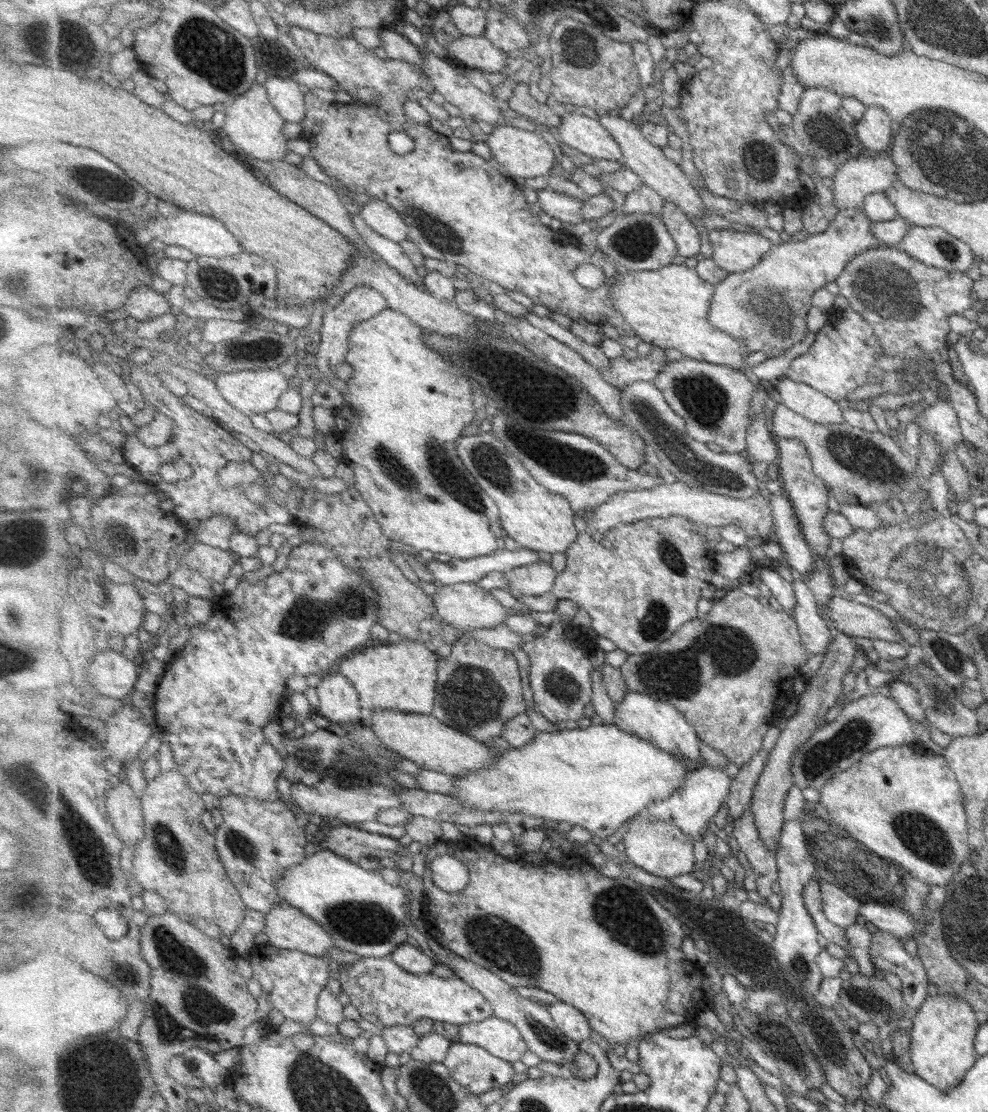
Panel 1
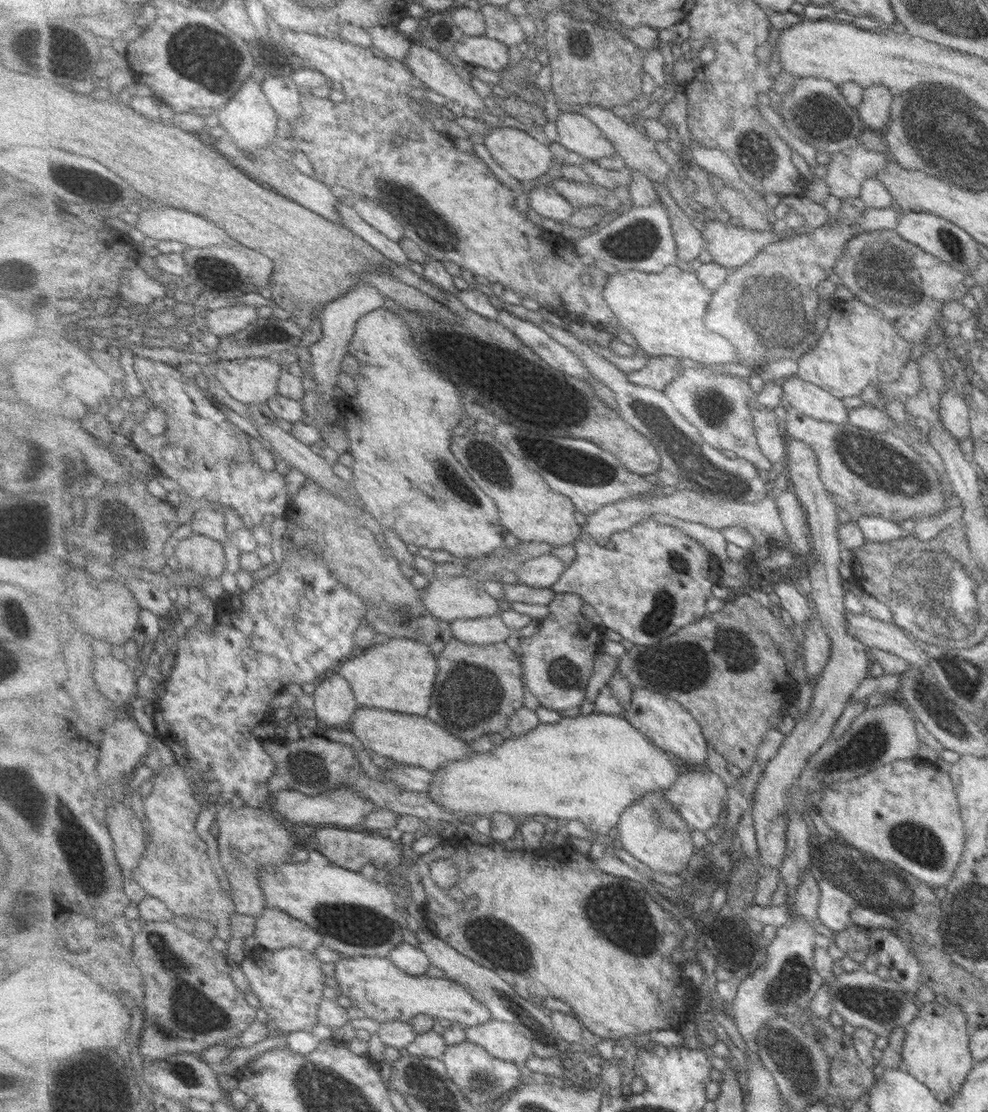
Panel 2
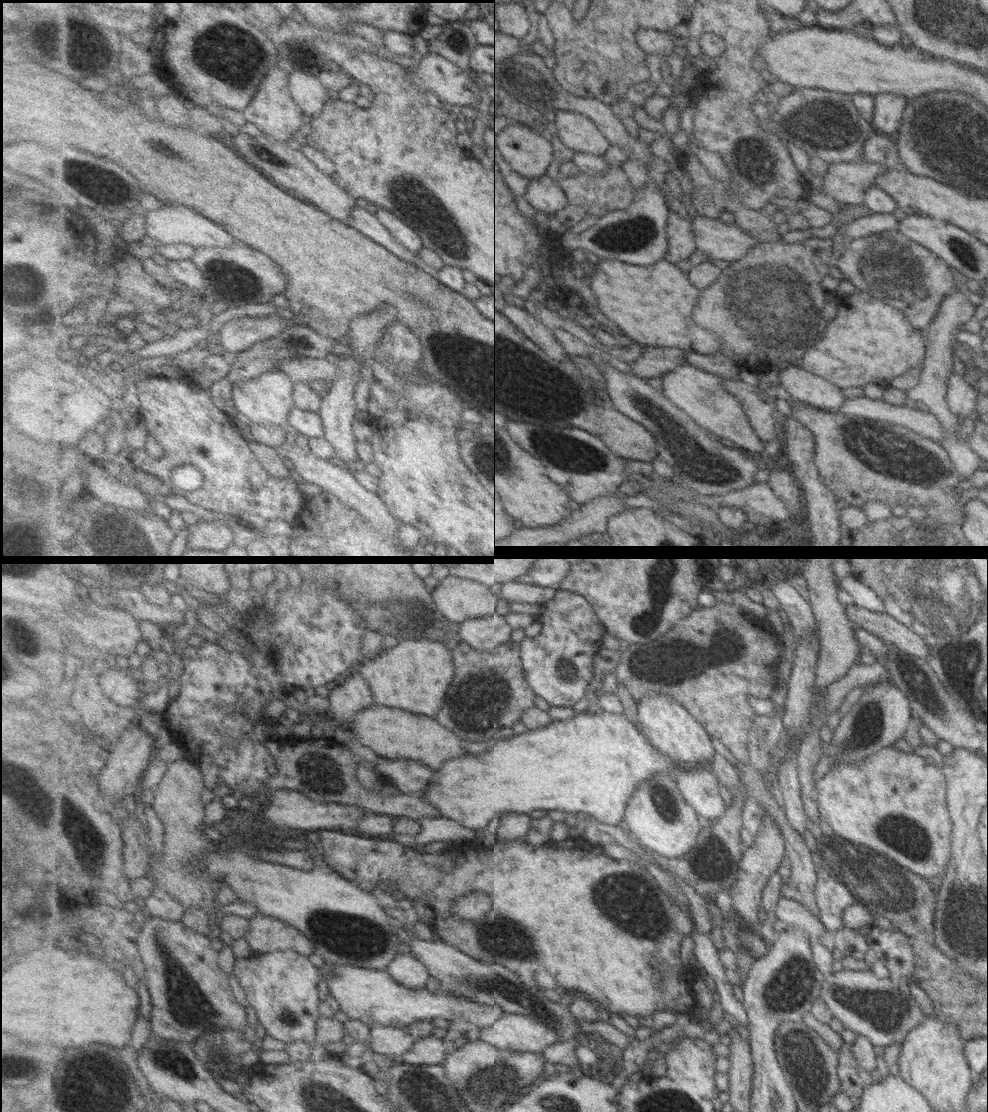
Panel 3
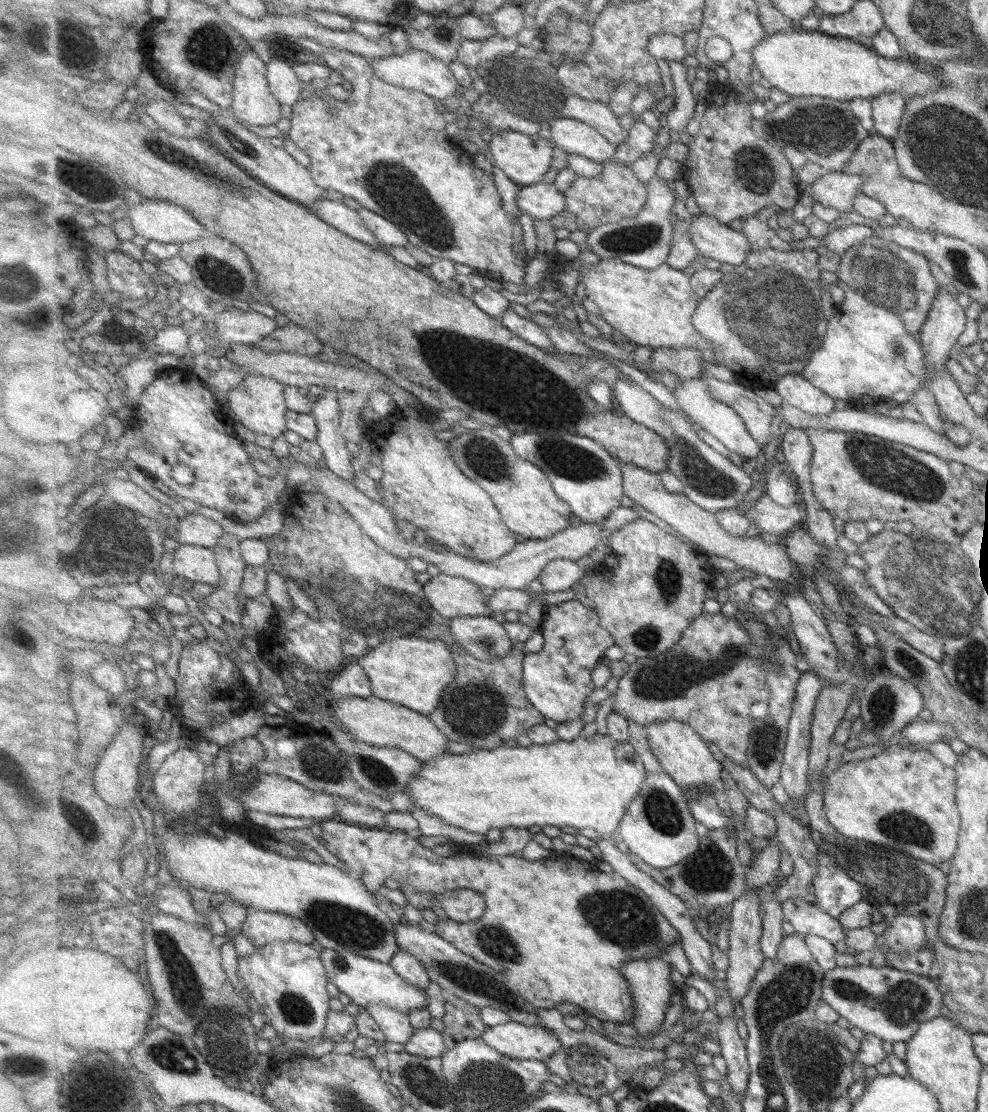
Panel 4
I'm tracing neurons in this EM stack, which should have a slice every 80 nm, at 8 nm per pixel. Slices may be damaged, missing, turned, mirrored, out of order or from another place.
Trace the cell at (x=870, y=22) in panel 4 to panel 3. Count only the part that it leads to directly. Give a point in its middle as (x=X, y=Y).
(x=871, y=10)

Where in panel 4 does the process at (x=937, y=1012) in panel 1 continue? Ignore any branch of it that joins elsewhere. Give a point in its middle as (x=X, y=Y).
(x=941, y=1056)

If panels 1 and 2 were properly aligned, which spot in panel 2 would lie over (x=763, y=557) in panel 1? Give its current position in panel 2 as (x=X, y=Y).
(x=770, y=561)

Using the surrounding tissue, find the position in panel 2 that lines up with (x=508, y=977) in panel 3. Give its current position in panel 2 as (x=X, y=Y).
(x=501, y=984)

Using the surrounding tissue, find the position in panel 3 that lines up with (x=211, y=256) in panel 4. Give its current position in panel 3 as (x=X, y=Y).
(x=223, y=258)

